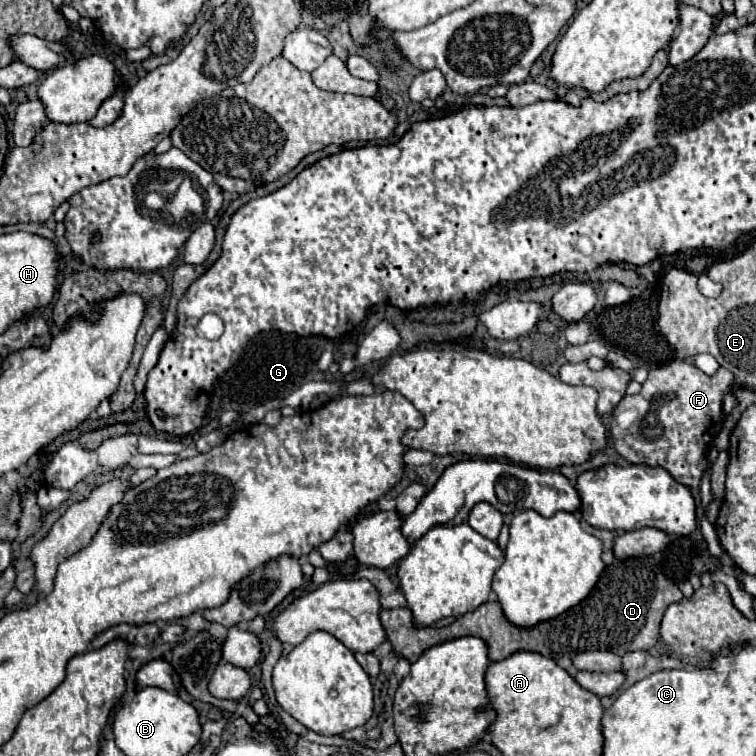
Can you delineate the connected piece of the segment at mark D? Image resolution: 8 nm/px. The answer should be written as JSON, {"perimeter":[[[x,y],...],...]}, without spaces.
{"perimeter":[[[633,557],[633,559],[615,559],[605,571],[601,573],[595,589],[573,609],[559,615],[557,619],[551,619],[547,623],[539,623],[533,629],[519,629],[511,625],[501,611],[501,605],[495,603],[483,603],[473,613],[467,613],[459,617],[455,623],[447,627],[423,627],[415,629],[411,625],[411,611],[409,609],[381,609],[379,619],[383,623],[387,641],[393,645],[393,651],[407,659],[409,663],[415,663],[421,653],[433,645],[457,639],[457,637],[479,637],[487,643],[489,649],[489,661],[501,661],[517,651],[537,651],[543,657],[549,659],[571,659],[579,653],[579,641],[581,651],[611,651],[615,655],[623,655],[629,649],[651,649],[659,643],[659,625],[665,609],[673,603],[683,601],[683,593],[677,585],[673,585],[663,573],[659,563],[653,557]]]}

